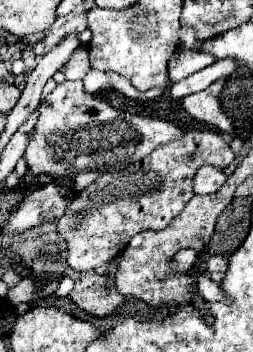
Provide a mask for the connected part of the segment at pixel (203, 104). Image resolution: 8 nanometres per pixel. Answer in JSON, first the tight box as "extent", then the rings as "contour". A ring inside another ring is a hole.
{"extent":[181,77,235,135],"contour":[[[221,77],[219,81],[213,81],[207,89],[193,93],[193,95],[187,95],[181,101],[181,105],[193,119],[209,123],[215,129],[227,131],[229,135],[233,135],[235,127],[233,127],[231,119],[221,111],[221,105],[219,105],[219,93],[221,93],[223,83],[225,83],[225,77]]]}

